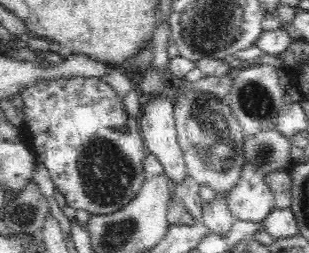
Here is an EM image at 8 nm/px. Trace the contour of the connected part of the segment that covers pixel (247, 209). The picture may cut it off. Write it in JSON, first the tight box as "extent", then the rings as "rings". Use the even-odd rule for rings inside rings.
{"extent":[224,129,292,223],"rings":[[[278,129],[257,132],[256,134],[243,135],[241,173],[238,182],[231,191],[225,195],[224,204],[227,205],[229,211],[243,221],[251,223],[262,222],[271,212],[274,206],[274,199],[270,187],[266,185],[266,174],[276,172],[276,170],[284,170],[290,168],[292,161],[290,150],[292,150],[291,140],[278,132]]]}

